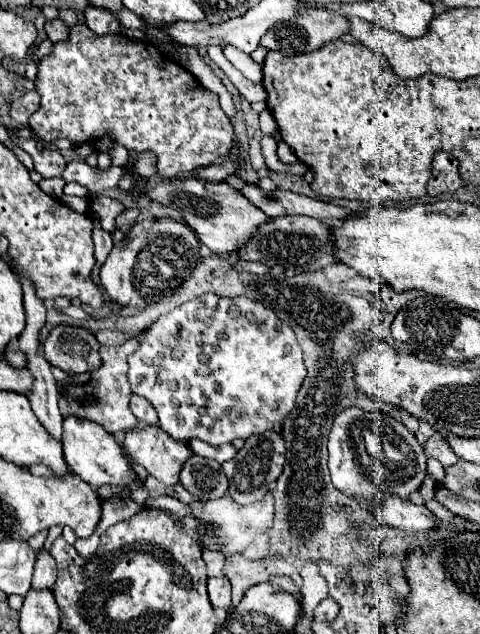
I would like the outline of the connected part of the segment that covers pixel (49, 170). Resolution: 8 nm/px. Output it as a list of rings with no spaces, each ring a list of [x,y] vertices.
[[[32,138],[30,140],[20,140],[16,144],[32,156],[34,170],[42,178],[56,178],[56,176],[60,176],[64,172],[66,160],[62,158],[60,152],[56,152],[56,150],[38,150],[36,148],[36,142]]]

